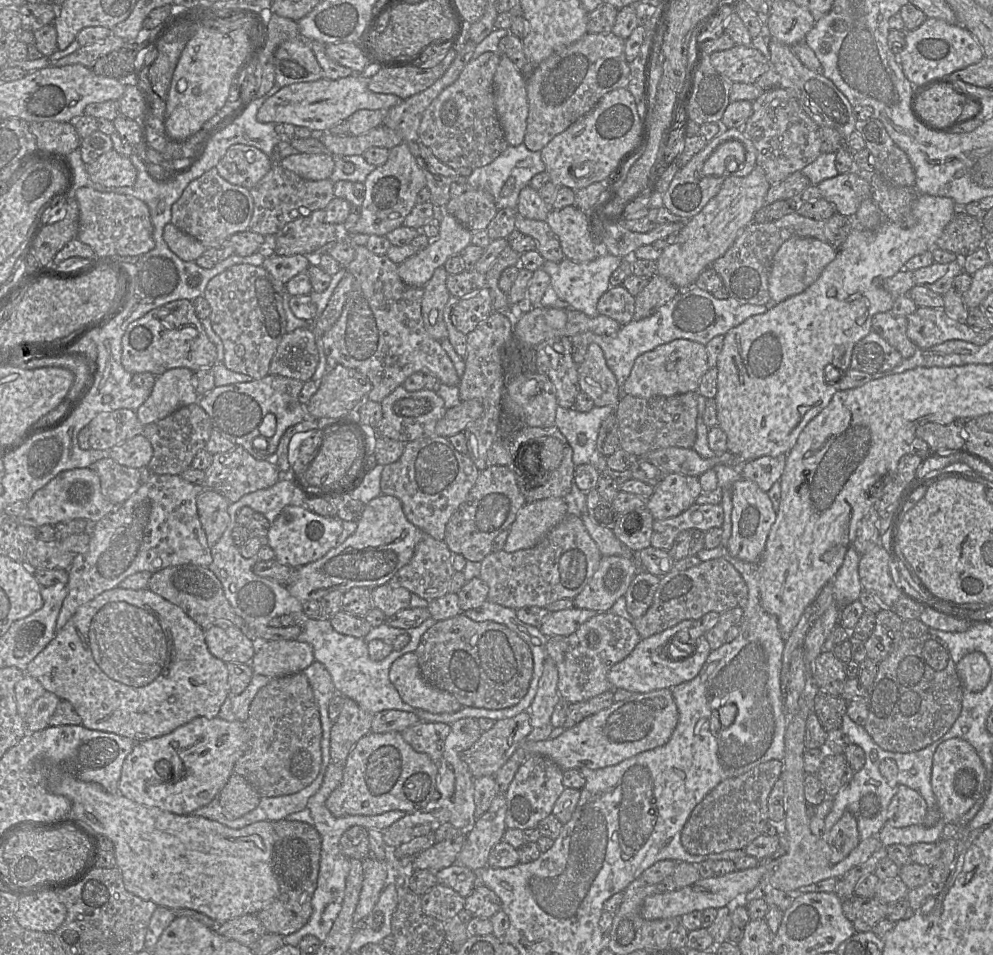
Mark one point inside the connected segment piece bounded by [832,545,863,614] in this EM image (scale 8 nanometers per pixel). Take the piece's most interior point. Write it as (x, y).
(846, 584)

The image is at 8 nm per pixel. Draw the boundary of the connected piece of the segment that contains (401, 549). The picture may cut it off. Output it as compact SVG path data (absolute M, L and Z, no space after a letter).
M381 494L368 502L357 520L357 529L322 558L297 569L297 578L286 586L301 602L320 600L332 591L345 593L354 587L375 588L389 580L412 558L424 532L407 519L401 501Z

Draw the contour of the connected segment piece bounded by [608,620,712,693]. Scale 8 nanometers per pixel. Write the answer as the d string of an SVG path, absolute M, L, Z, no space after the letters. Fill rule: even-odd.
M684 620L661 633L641 639L634 650L608 672L608 680L612 687L625 689L632 693L647 693L665 688L672 689L681 683L694 679L712 651L705 635L697 640L696 648L688 656L674 660L666 655L671 648L672 638L678 632L688 630L692 626L696 626L696 620Z

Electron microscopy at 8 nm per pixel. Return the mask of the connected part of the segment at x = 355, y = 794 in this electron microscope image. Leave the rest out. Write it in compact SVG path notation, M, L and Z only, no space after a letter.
M400 732L363 736L350 751L344 765L343 779L326 801L336 817L378 815L392 810L413 813L434 800L439 766L427 754L416 751Z

